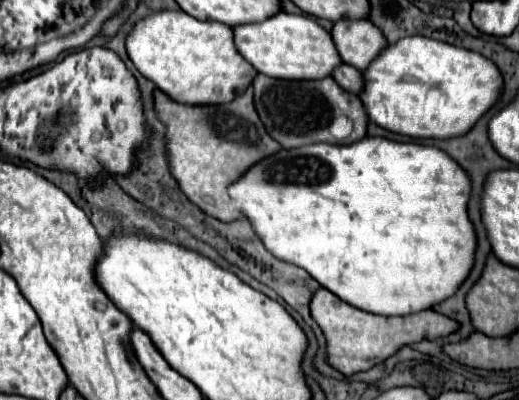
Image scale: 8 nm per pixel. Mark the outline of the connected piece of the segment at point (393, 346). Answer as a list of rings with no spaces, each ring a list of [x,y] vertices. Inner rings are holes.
[[[319,289],[317,295],[313,295],[311,315],[319,323],[319,327],[323,329],[323,333],[327,337],[329,363],[347,377],[383,363],[385,359],[395,355],[405,345],[413,345],[421,339],[445,337],[459,329],[457,321],[453,321],[433,309],[405,315],[405,317],[381,317],[381,315],[373,315],[367,311],[355,309],[353,305],[341,301],[337,295],[333,295],[327,289]]]

